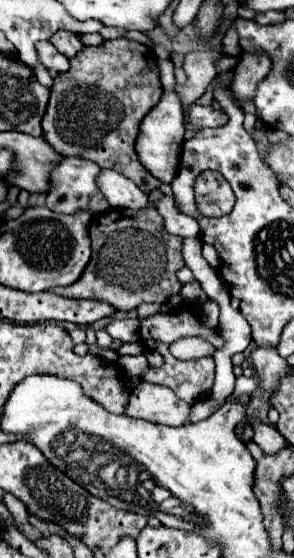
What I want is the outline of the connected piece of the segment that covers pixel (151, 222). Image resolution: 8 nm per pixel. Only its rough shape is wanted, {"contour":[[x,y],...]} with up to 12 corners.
{"contour":[[155,208],[89,226],[83,276],[51,292],[129,312],[181,292],[181,238]]}

